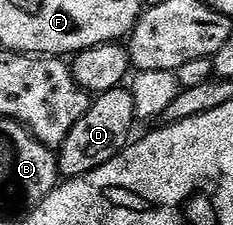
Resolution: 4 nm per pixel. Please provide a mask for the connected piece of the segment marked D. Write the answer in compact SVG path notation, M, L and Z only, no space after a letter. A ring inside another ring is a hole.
M126 88L98 94L88 104L85 115L73 123L73 131L65 139L65 143L57 151L60 174L64 178L80 177L113 159L121 150L126 149L131 128L137 125L134 111L134 95ZM128 136L128 137L127 137Z

